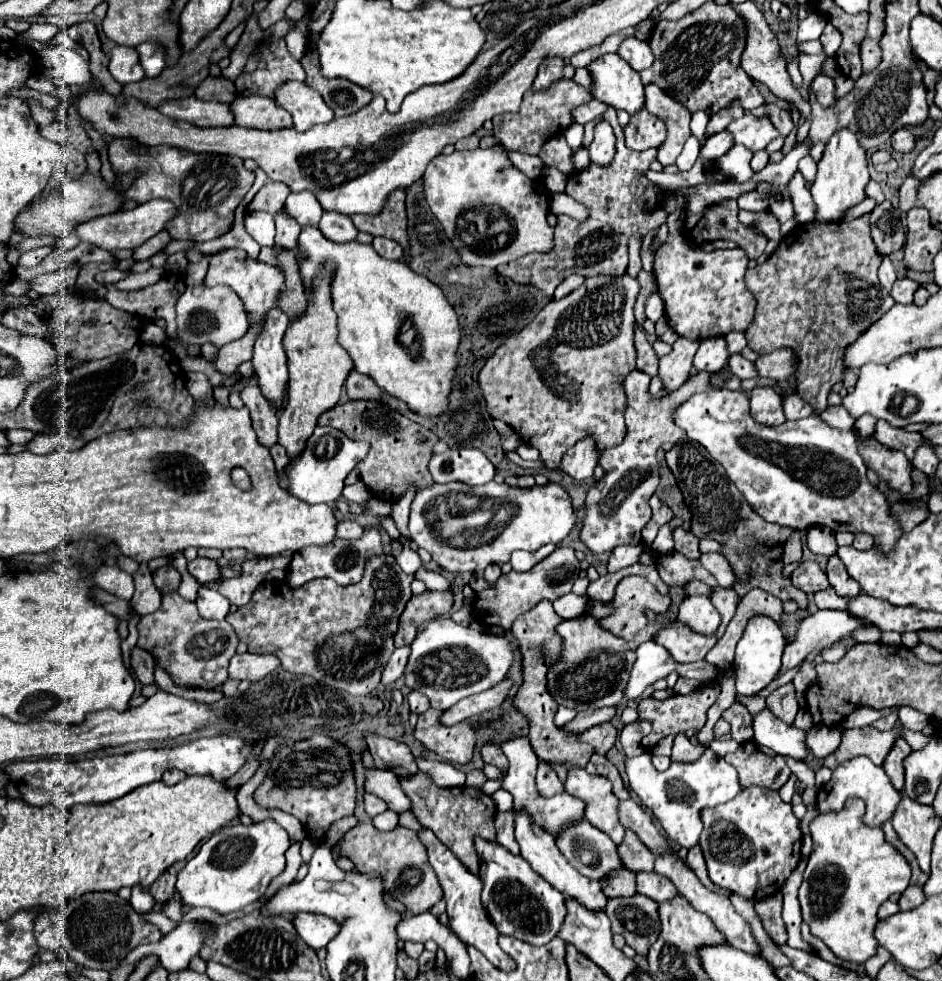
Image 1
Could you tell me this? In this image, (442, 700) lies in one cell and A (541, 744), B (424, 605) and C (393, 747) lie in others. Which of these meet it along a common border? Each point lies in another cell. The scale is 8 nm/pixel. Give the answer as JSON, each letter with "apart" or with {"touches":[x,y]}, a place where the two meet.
{"A":{"touches":[515,642]},"B":{"touches":[422,627]},"C":"apart"}

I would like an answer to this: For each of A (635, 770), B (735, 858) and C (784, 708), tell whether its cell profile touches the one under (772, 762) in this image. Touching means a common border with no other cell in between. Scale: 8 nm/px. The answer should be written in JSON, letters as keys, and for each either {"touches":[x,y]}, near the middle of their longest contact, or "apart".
{"A":{"touches":[736,771]},"B":{"touches":[761,786]},"C":"apart"}

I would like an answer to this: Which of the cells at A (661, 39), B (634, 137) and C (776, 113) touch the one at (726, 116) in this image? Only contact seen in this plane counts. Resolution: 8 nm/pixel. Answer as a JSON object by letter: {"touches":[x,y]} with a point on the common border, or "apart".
{"A":{"touches":[729,107]},"B":"apart","C":"apart"}

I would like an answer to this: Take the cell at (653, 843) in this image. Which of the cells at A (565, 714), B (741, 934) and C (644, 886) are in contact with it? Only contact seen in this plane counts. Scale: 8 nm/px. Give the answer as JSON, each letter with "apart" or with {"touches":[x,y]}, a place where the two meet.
{"A":"apart","B":{"touches":[665,853]},"C":"apart"}

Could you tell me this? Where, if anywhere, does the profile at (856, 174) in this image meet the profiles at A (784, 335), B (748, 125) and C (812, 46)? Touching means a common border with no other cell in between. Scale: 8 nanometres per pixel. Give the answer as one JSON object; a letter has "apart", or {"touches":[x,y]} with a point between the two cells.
{"A":{"touches":[828,221]},"B":"apart","C":"apart"}

